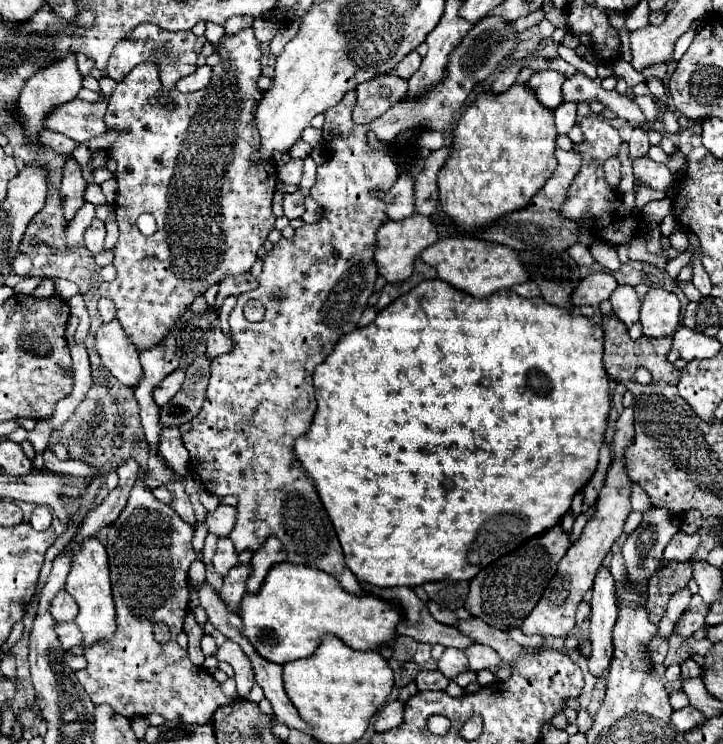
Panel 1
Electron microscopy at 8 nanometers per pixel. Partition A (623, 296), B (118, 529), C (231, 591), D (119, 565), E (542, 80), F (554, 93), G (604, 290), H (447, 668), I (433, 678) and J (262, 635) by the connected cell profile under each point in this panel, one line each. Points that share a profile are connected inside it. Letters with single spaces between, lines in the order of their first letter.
A
B D
C
E F
G
H
I
J

